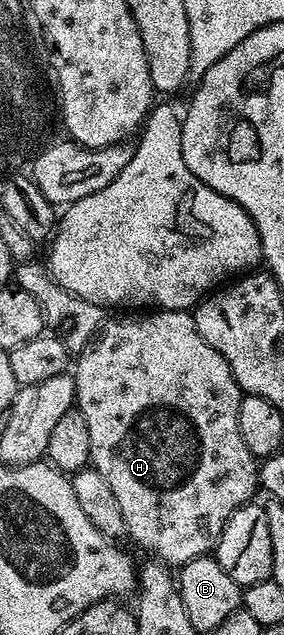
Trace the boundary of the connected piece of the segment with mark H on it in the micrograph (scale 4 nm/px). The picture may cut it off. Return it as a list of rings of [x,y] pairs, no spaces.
[[[157,308],[152,312],[133,312],[130,314],[133,314],[130,318],[113,318],[110,322],[109,319],[102,321],[101,327],[97,330],[97,335],[76,355],[75,373],[73,374],[73,383],[77,389],[75,406],[87,420],[87,432],[91,432],[91,452],[89,453],[89,460],[92,469],[98,470],[103,476],[103,480],[107,480],[107,484],[111,484],[111,492],[115,492],[115,500],[119,500],[119,509],[123,511],[123,520],[127,524],[128,537],[130,539],[134,538],[134,540],[149,553],[146,555],[160,560],[170,567],[180,568],[186,566],[191,560],[206,557],[206,555],[216,547],[219,536],[223,532],[229,517],[233,515],[238,508],[245,505],[245,503],[254,501],[255,495],[253,495],[253,493],[258,493],[259,490],[259,460],[251,452],[251,448],[247,448],[247,443],[243,440],[243,432],[239,432],[239,404],[243,397],[242,388],[235,380],[235,376],[231,372],[227,360],[223,360],[223,356],[219,352],[215,352],[215,348],[211,348],[211,344],[207,344],[207,340],[203,340],[203,336],[199,336],[199,332],[195,328],[195,320],[193,319],[192,313],[183,310],[163,310]]]

